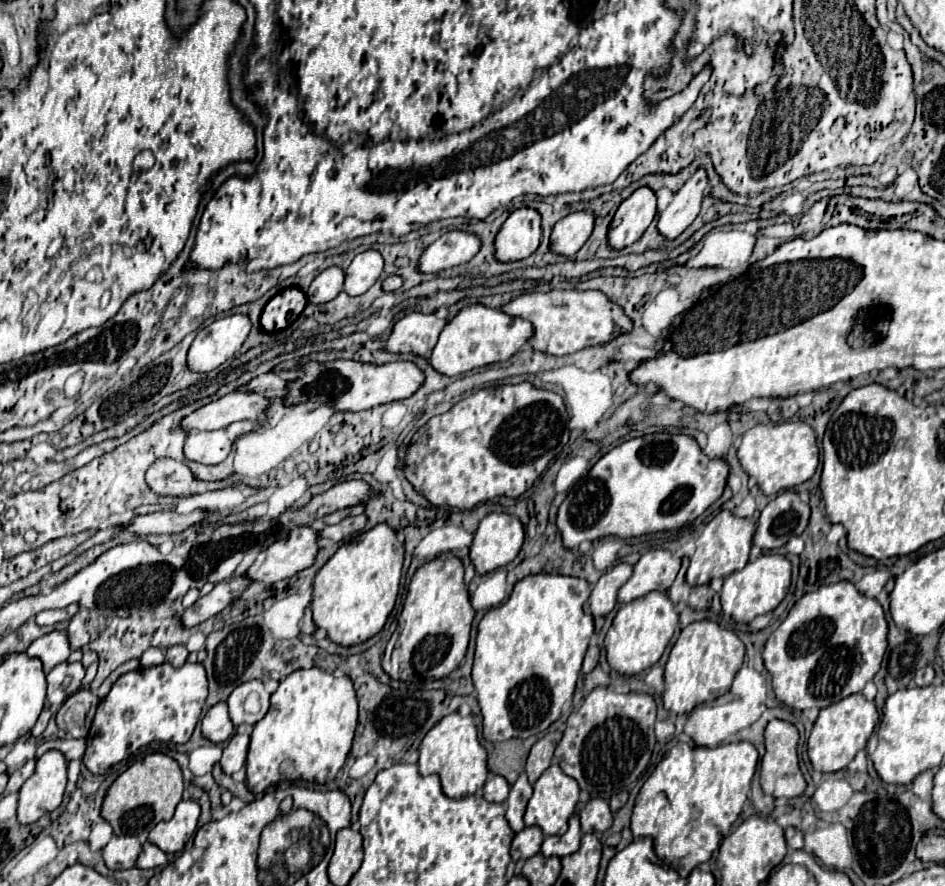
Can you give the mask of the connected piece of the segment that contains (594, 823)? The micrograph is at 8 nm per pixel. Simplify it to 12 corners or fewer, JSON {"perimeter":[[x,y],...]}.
{"perimeter":[[594,798],[580,812],[582,832],[612,826],[606,800]]}

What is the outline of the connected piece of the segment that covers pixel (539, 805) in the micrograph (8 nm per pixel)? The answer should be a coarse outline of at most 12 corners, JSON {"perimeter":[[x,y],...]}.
{"perimeter":[[554,762],[534,784],[524,822],[562,836],[578,784]]}

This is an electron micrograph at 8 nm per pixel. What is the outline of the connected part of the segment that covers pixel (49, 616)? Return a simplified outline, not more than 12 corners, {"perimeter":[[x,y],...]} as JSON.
{"perimeter":[[78,604],[62,610],[44,610],[36,614],[36,624],[52,624],[70,620],[78,612]]}

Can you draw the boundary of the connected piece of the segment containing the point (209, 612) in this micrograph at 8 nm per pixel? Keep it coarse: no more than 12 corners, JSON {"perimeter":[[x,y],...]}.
{"perimeter":[[244,576],[216,584],[180,616],[184,628],[216,616],[242,594]]}

